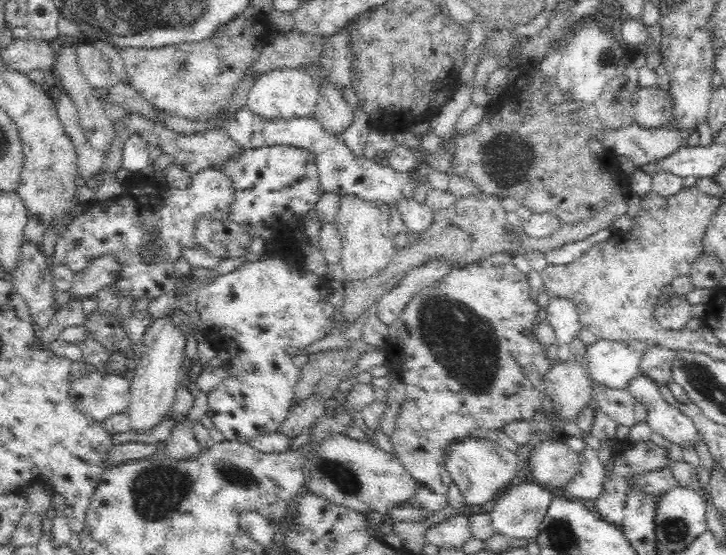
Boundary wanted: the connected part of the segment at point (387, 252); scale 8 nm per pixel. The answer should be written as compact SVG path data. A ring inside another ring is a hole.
M340 195L340 206L336 214L335 226L342 235L342 250L339 263L349 281L368 280L382 272L394 255L396 249L388 217L372 201L362 200L356 195Z

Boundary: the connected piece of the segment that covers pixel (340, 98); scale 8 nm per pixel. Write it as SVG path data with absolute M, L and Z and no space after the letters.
M327 80L320 88L320 95L313 117L328 134L344 136L344 132L352 124L353 108L346 102L342 92Z

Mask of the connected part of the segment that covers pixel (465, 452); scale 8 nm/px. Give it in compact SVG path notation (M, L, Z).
M468 438L465 442L453 445L453 448L446 456L446 468L450 473L451 480L459 488L464 497L465 504L478 506L486 504L492 499L498 498L510 480L520 472L520 463L517 455L496 442L490 442L487 438Z

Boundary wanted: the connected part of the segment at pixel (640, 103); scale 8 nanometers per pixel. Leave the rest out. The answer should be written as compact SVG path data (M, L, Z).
M659 86L640 88L637 92L634 117L635 124L642 128L665 125L671 119L672 98Z

